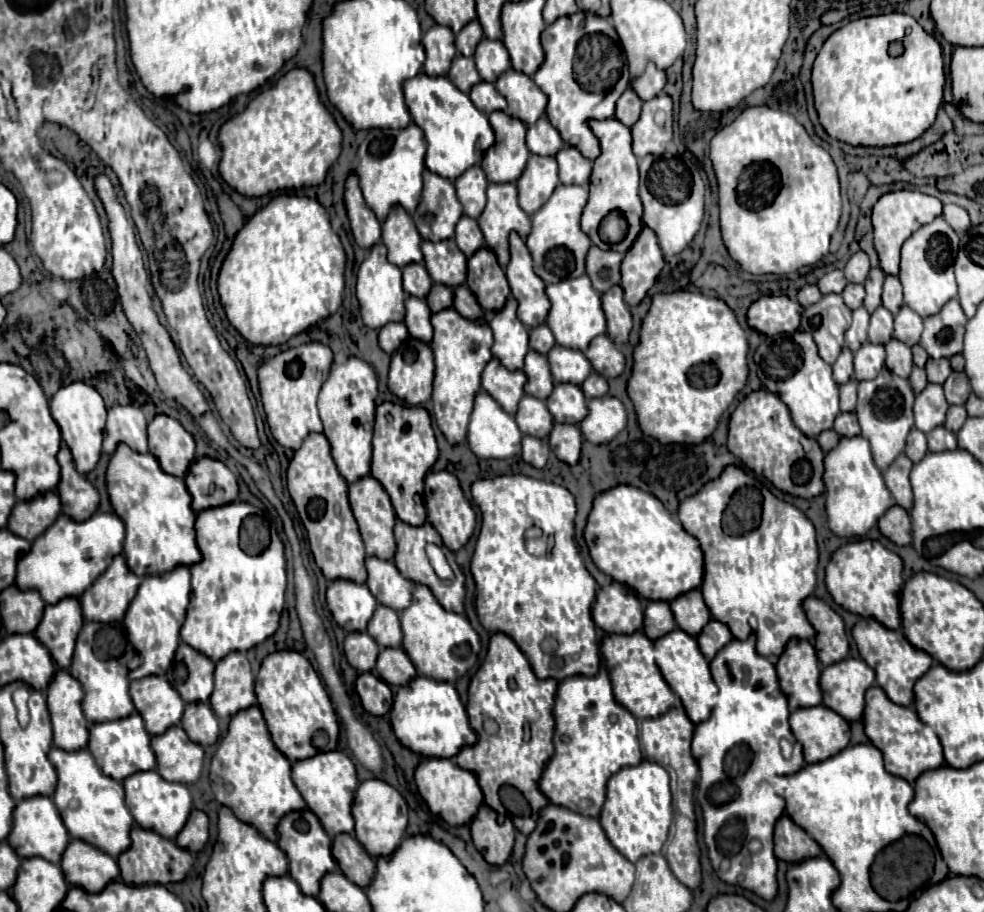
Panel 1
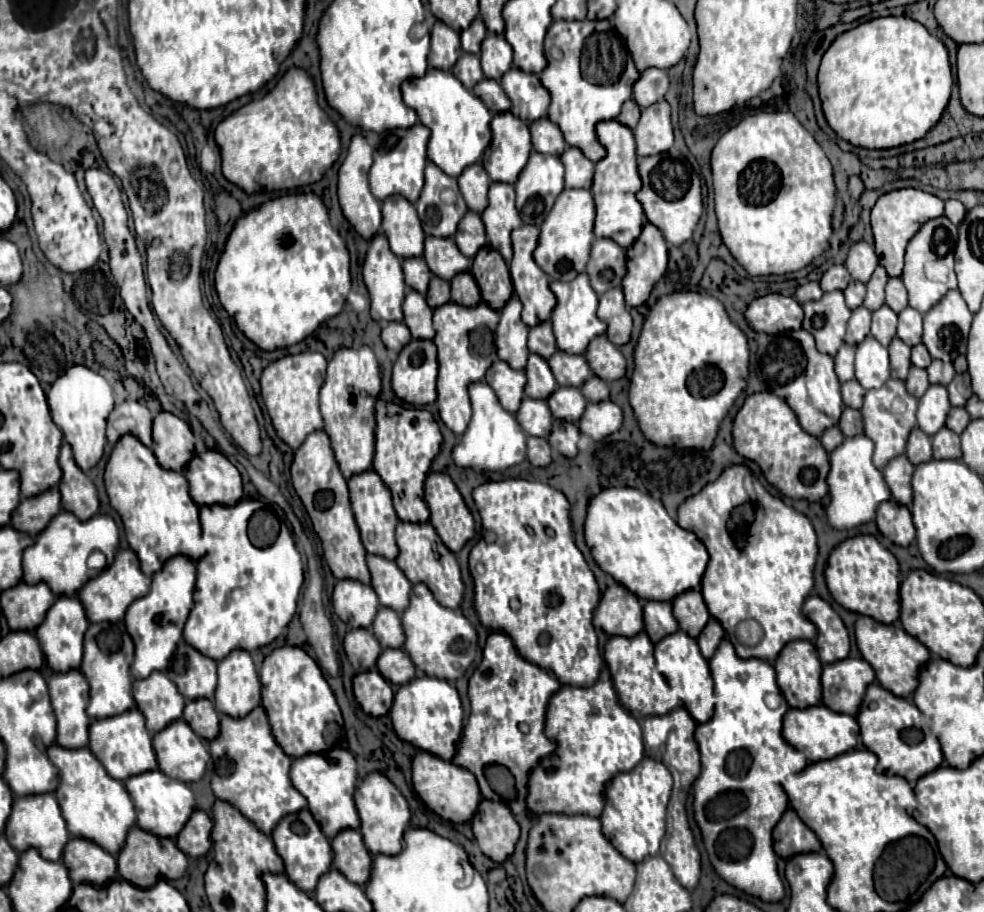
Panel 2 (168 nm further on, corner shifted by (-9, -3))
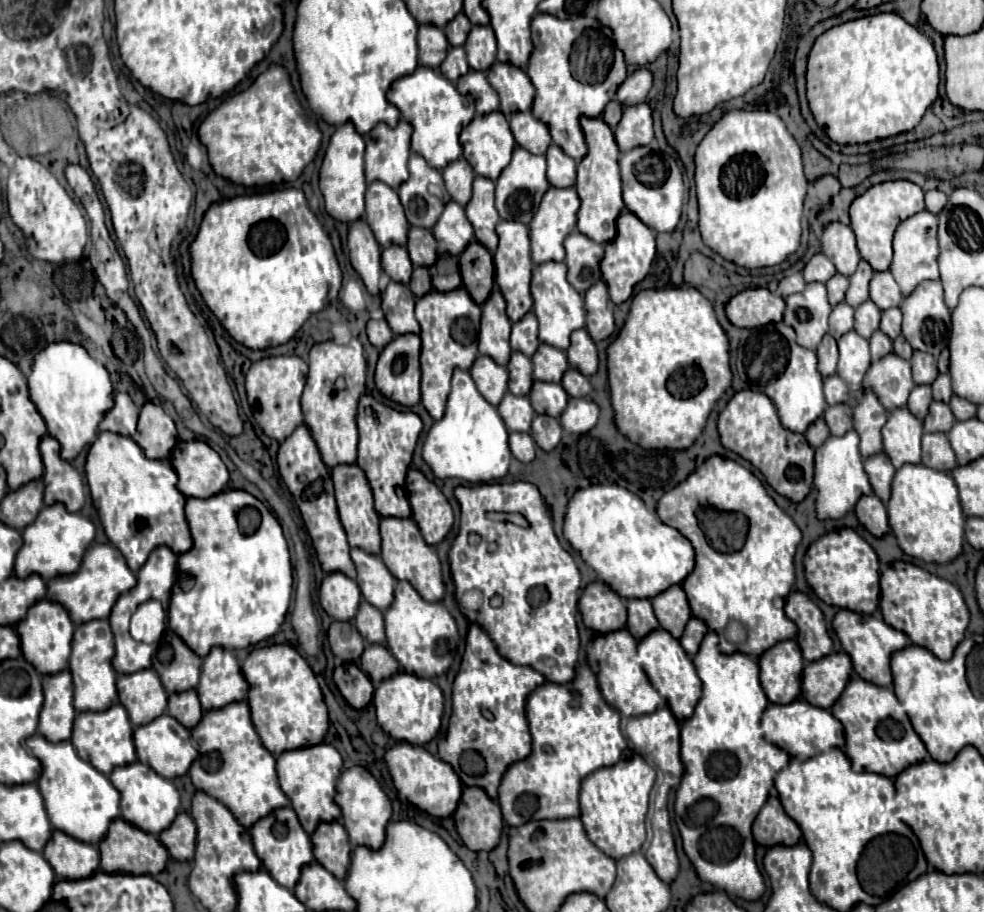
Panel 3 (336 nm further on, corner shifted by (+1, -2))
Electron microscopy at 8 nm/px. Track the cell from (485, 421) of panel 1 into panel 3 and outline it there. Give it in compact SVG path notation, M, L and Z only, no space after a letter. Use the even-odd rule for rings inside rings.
M455 369L447 409L441 421L433 423L423 443L423 459L439 479L457 477L469 483L487 483L507 473L511 451L507 447L509 433L497 409L477 391L469 371Z

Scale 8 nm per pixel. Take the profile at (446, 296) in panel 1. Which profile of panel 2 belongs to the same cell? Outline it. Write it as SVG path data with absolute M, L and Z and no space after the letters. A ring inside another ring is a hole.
M433 276L429 282L429 290L427 290L427 304L431 308L437 308L447 302L449 302L449 282L439 276Z

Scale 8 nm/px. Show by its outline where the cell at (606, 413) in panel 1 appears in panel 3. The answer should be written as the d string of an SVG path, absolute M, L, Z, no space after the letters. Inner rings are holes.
M569 399L559 421L569 433L587 433L599 421L599 407L591 399Z

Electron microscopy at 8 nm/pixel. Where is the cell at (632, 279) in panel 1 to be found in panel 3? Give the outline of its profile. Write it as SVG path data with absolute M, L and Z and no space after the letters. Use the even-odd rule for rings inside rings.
M623 213L617 219L617 237L605 245L605 257L601 261L601 271L609 287L609 297L615 305L627 301L633 295L635 285L649 273L655 259L655 233L639 221L633 213Z

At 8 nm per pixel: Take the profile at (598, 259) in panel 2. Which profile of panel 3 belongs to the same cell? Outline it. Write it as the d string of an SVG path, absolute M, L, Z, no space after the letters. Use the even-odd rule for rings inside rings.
M573 231L565 239L565 251L567 251L567 281L579 291L585 293L591 285L603 279L603 273L599 271L599 263L603 259L603 245L595 243L593 239L585 237L579 231Z

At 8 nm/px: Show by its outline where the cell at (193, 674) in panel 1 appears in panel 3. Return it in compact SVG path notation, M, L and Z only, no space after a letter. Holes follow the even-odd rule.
M165 631L153 659L153 669L169 693L181 693L197 687L201 675L201 657L197 657L173 631Z

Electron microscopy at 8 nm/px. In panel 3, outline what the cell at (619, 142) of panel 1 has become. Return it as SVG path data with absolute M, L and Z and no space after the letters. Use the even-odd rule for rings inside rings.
M583 117L581 129L585 133L585 141L589 153L577 167L577 193L581 199L581 209L577 213L577 229L597 243L609 243L617 235L617 217L625 209L621 197L621 175L619 175L619 147L615 143L615 135L601 117Z

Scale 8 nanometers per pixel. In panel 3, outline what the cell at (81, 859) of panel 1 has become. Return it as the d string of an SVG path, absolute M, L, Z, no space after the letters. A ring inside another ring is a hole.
M53 831L43 855L59 879L85 879L99 871L99 851L61 831Z

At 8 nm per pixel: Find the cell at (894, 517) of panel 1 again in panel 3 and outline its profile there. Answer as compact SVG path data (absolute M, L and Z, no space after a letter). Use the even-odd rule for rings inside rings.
M863 495L859 503L855 505L855 513L859 523L873 533L877 539L889 533L889 519L887 519L887 507L881 503L877 495Z

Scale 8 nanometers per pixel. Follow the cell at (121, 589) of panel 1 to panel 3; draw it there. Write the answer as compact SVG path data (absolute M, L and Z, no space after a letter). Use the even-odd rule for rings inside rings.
M95 543L87 549L77 573L55 577L47 583L47 597L55 603L61 603L69 611L71 621L79 625L91 619L107 619L117 597L135 587L135 583L135 573L127 567L123 553L115 545Z

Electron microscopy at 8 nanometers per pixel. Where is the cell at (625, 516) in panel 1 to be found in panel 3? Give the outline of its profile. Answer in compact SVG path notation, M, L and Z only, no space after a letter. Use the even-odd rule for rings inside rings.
M619 485L579 489L569 501L563 535L597 577L623 599L653 599L667 587L683 583L695 567L689 539L665 525L635 493Z

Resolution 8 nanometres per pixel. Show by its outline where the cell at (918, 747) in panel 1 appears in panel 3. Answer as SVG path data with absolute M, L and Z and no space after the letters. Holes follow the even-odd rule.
M851 677L831 711L845 725L845 753L855 771L871 771L895 779L903 767L911 767L911 763L927 759L925 743L915 733L907 713L891 689Z

